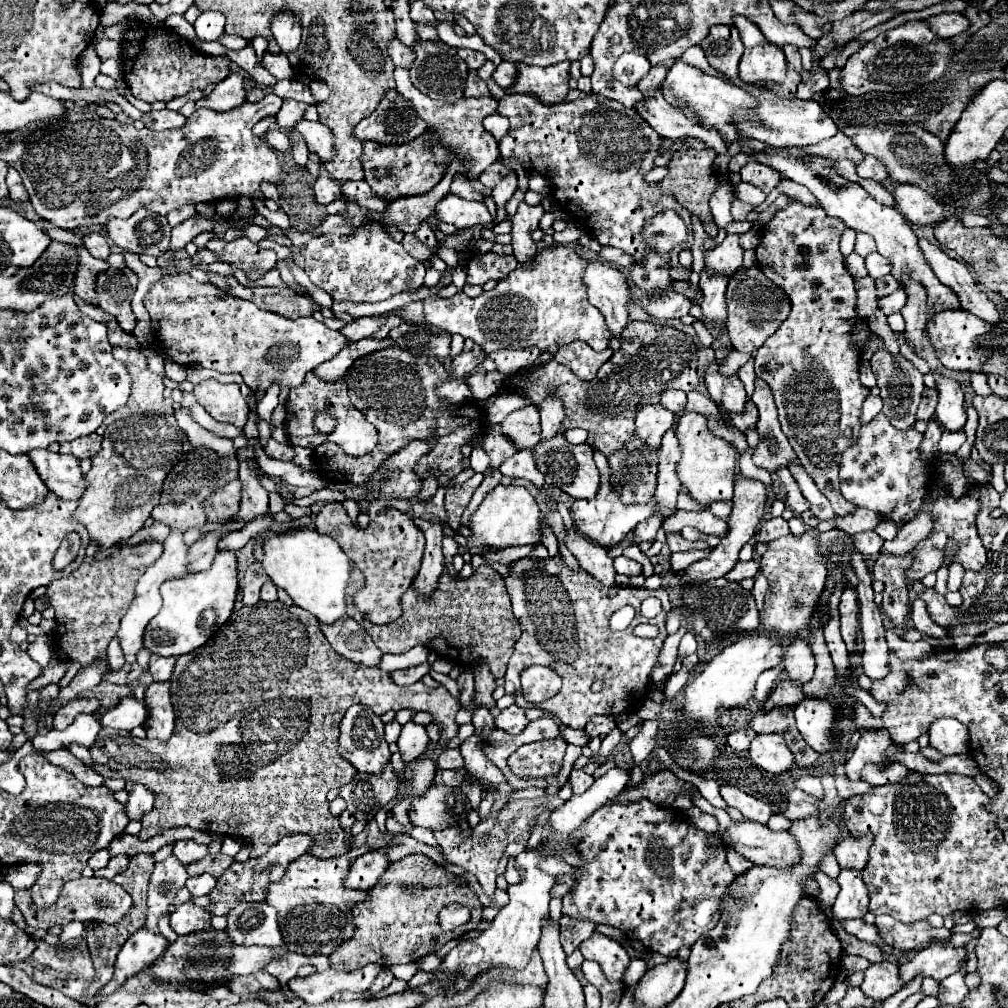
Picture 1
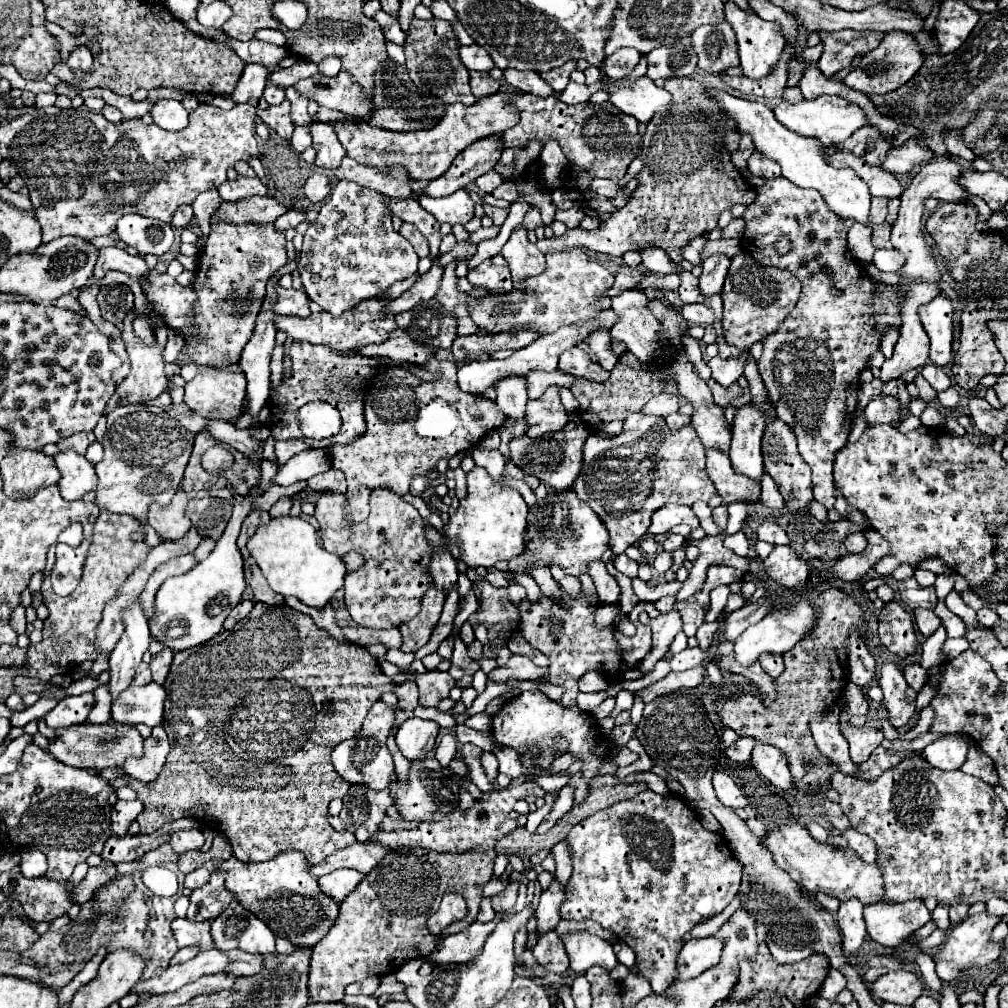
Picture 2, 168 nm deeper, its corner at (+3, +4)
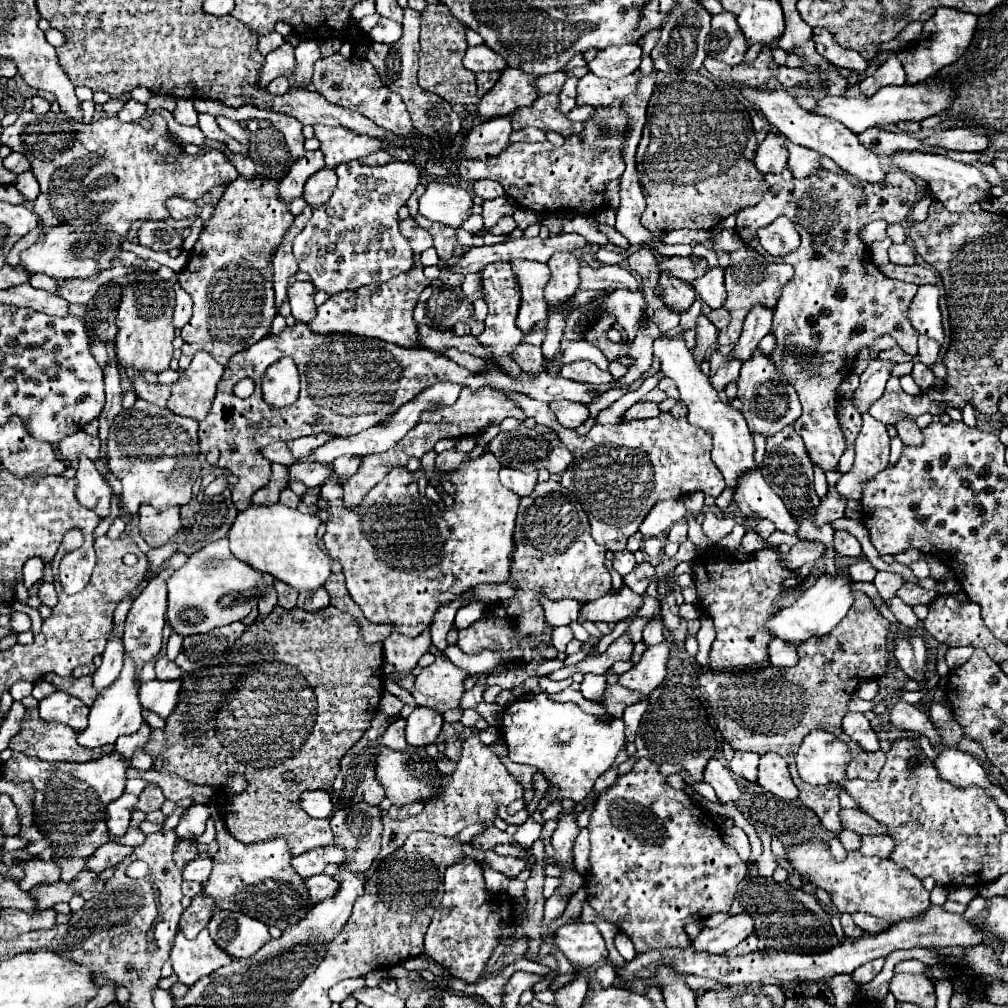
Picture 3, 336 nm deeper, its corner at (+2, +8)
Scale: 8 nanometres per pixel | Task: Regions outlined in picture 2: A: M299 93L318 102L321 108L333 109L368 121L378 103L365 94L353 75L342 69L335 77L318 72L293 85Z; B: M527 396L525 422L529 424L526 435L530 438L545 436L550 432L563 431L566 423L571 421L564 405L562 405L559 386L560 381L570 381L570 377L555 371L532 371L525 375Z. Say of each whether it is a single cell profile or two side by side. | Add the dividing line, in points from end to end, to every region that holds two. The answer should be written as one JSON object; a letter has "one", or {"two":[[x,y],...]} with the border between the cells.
{"A":"one","B":{"two":[[555,386],[549,385],[539,397],[529,399]]}}

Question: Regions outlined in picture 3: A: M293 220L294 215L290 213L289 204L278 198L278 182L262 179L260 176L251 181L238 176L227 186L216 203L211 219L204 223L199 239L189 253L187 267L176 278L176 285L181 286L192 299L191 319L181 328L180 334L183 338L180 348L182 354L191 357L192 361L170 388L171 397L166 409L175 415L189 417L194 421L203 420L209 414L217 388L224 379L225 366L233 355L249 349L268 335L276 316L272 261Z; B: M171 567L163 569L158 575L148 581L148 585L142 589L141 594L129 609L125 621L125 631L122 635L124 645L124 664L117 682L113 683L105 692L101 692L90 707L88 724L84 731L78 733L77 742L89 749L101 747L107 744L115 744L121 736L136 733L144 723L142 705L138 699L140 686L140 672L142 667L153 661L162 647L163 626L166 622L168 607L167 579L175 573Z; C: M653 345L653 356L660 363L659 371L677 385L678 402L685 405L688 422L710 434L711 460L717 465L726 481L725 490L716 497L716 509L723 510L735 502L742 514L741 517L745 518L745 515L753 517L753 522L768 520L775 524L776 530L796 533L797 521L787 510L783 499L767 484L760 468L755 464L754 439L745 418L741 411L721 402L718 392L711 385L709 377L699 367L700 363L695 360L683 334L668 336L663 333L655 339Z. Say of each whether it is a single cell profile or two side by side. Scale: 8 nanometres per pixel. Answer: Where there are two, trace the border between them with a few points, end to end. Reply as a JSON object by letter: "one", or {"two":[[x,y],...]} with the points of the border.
{"A":{"two":[[192,358],[202,350],[208,352],[224,366]]},"B":{"two":[[125,651],[131,656],[135,664],[135,677],[139,684]]},"C":{"two":[[756,467],[744,470],[736,478],[736,482],[731,490],[732,501]]}}

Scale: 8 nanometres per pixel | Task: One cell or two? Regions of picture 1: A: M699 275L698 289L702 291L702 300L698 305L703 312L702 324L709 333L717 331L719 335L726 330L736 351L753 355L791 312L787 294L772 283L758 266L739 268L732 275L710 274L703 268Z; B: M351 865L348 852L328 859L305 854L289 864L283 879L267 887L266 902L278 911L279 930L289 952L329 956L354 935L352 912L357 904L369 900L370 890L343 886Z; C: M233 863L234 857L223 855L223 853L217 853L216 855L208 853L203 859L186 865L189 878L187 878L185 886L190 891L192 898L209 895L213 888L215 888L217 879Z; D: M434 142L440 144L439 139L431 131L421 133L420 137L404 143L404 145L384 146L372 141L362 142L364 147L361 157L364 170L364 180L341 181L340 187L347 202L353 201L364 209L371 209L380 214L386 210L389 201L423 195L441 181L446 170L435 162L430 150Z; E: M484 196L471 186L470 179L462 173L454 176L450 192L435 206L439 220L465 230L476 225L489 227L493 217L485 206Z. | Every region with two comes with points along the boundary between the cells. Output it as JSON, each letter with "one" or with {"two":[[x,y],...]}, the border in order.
{"A":{"two":[[732,275],[728,279],[724,293],[727,313],[726,329]]},"B":"one","C":{"two":[[189,876],[207,872],[216,879]]},"D":{"two":[[363,180],[377,195],[388,201]]},"E":{"two":[[449,192],[463,198],[482,202]]}}

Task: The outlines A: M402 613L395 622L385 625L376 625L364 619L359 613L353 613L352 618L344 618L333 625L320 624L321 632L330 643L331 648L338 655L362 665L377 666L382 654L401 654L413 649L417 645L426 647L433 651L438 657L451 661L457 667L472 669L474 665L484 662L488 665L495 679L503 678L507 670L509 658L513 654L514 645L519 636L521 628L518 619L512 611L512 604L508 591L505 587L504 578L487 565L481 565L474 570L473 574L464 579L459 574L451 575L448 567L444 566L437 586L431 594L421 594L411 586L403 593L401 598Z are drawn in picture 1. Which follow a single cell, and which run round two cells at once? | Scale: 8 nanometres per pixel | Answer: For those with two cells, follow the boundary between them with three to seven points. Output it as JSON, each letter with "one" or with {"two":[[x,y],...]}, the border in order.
{"A":{"two":[[353,619],[362,626],[382,653]]}}

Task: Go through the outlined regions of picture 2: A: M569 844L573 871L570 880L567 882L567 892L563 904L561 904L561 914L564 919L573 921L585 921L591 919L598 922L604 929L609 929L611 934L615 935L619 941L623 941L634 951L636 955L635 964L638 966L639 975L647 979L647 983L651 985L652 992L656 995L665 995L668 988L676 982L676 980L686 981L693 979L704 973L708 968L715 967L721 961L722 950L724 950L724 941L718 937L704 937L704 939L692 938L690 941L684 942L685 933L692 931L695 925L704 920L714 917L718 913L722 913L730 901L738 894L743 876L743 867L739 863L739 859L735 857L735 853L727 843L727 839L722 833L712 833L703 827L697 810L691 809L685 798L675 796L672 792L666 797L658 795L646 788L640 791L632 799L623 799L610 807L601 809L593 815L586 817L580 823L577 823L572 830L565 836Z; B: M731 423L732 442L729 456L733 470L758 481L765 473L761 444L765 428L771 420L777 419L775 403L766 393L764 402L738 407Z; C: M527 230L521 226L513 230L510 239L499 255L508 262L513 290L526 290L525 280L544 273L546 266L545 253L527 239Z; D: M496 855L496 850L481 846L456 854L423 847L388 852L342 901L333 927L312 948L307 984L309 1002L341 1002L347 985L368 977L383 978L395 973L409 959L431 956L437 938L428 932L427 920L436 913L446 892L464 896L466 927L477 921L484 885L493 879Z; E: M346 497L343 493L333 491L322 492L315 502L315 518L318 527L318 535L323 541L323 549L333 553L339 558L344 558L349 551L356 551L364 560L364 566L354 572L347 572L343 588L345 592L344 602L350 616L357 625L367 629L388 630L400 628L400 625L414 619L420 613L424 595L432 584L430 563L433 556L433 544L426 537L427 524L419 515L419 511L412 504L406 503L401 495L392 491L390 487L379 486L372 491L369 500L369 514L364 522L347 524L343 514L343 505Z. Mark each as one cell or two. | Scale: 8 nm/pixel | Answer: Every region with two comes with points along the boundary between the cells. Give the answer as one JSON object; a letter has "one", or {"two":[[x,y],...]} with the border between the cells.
{"A":{"two":[[685,943],[676,956],[677,979]]},"B":"one","C":"one","D":"one","E":"one"}

